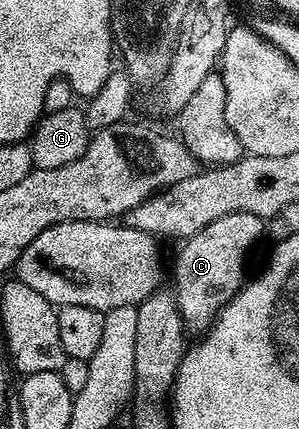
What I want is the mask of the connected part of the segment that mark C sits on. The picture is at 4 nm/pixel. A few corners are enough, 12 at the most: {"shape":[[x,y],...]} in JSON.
{"shape":[[223,215],[177,253],[186,330],[204,331],[245,286],[266,222]]}

